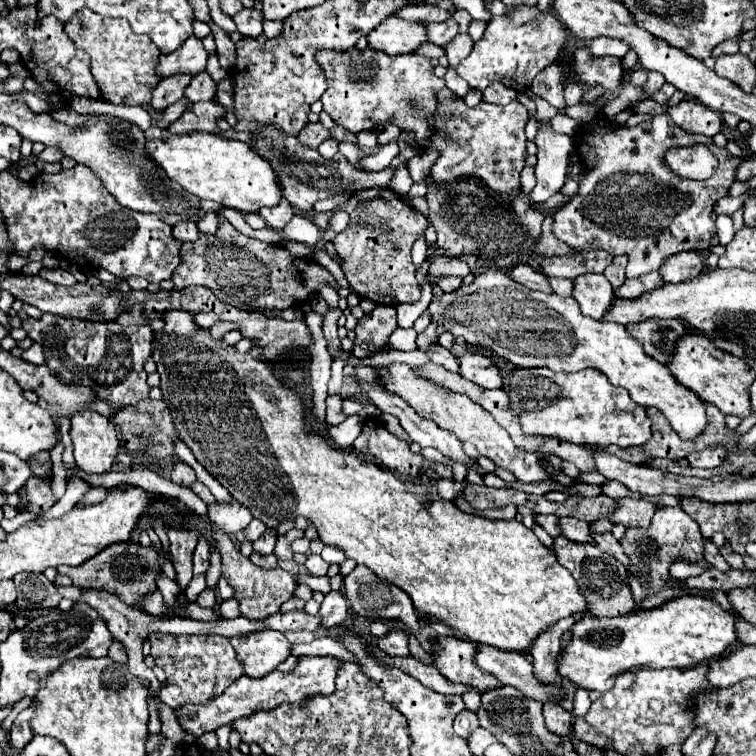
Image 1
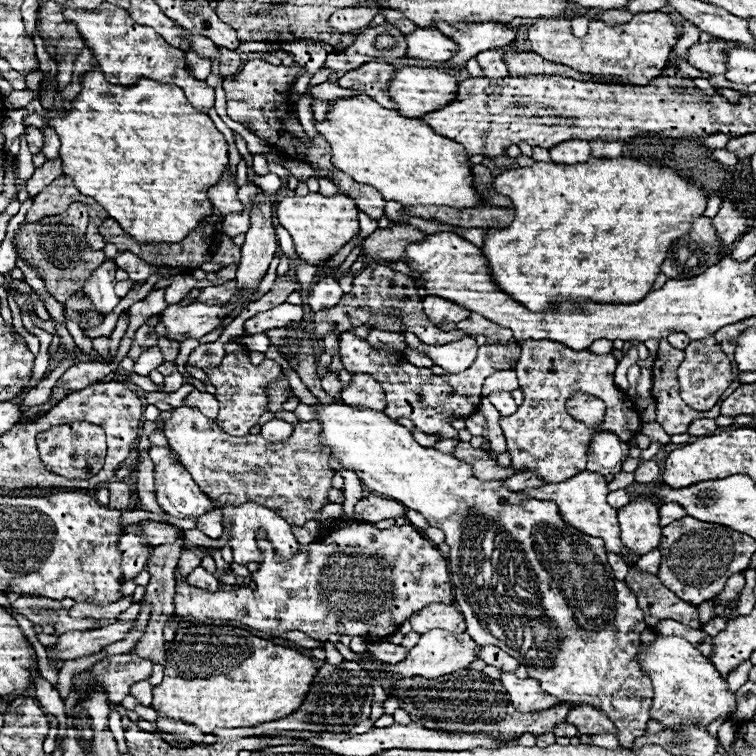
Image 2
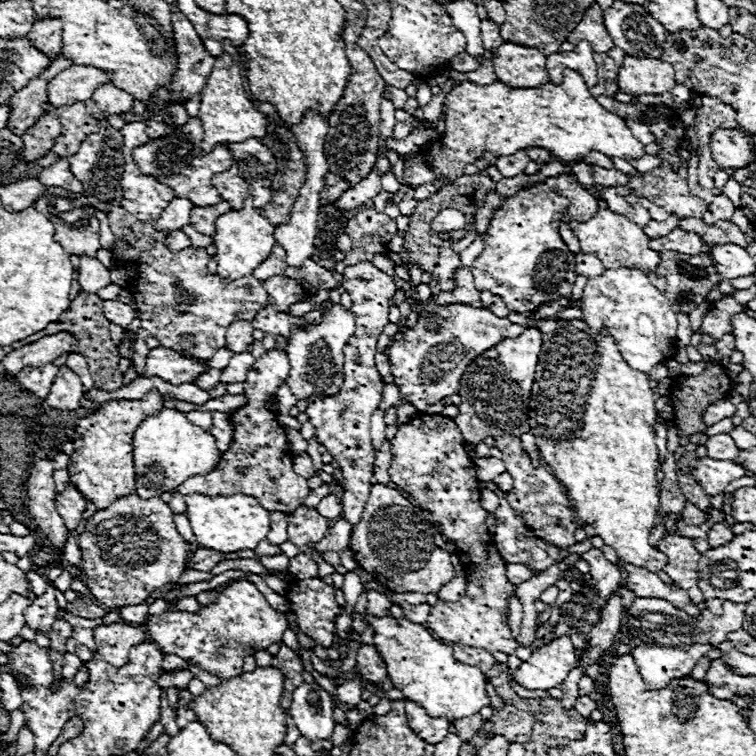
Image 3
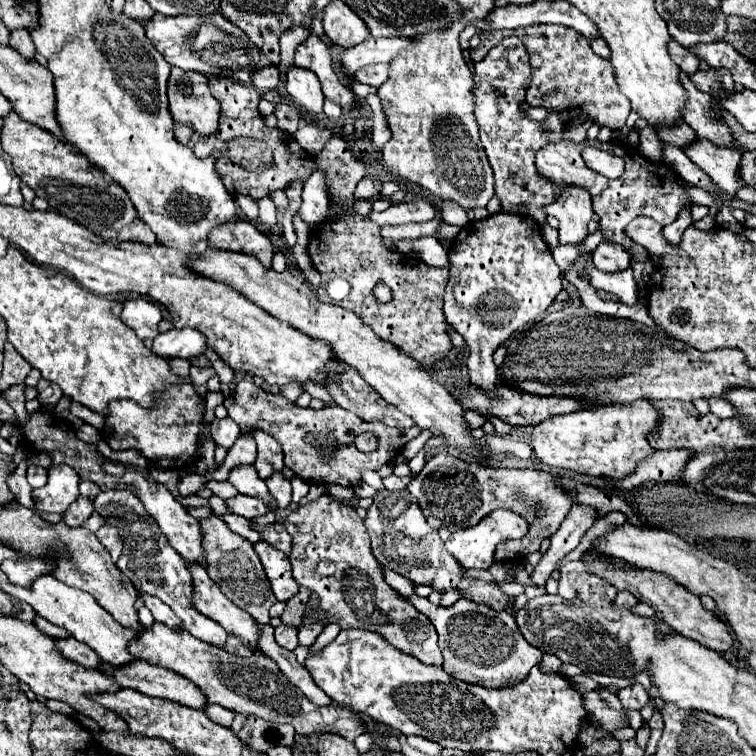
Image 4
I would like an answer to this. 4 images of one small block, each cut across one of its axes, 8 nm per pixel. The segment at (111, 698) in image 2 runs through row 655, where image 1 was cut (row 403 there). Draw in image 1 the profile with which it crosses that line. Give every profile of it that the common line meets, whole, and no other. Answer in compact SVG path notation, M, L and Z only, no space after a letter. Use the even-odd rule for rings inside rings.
M42 314L42 318L22 320L22 328L32 340L42 344L46 352L46 366L64 384L82 384L98 392L100 400L136 404L148 398L150 386L142 364L152 354L152 328L144 326L120 326L118 322L92 322L80 318L64 318Z

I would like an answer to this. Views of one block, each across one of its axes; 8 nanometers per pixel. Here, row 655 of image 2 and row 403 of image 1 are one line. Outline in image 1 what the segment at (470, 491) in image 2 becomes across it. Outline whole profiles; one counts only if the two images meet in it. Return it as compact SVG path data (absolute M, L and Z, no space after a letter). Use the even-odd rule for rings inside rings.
M514 368L506 378L506 394L510 398L512 412L516 412L522 432L530 436L554 436L572 444L598 444L608 446L616 444L622 448L640 446L650 440L650 420L646 418L646 408L636 404L628 392L612 386L600 370L580 370L580 372L552 372L548 368Z

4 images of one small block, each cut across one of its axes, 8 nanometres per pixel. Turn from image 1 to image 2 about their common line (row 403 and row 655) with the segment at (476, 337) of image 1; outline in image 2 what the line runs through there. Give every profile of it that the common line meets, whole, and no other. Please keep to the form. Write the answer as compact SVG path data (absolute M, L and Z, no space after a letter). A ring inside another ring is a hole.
M656 636L648 646L638 646L636 660L654 688L650 718L664 728L678 730L682 726L708 726L716 718L728 720L736 710L736 696L728 692L726 680L720 680L716 668L712 668L708 658L688 640L678 636Z

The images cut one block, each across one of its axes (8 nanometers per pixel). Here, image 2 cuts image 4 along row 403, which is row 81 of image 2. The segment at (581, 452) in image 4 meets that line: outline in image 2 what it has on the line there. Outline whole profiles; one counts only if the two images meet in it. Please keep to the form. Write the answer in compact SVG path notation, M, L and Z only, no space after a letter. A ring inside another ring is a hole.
M638 12L630 22L616 26L606 26L600 20L592 20L584 38L574 38L570 22L572 16L568 14L556 18L540 18L528 30L532 50L540 54L544 60L566 64L578 72L594 76L628 78L636 86L646 86L650 80L662 74L662 70L668 64L670 52L680 38L678 26L674 26L670 18L662 12Z

